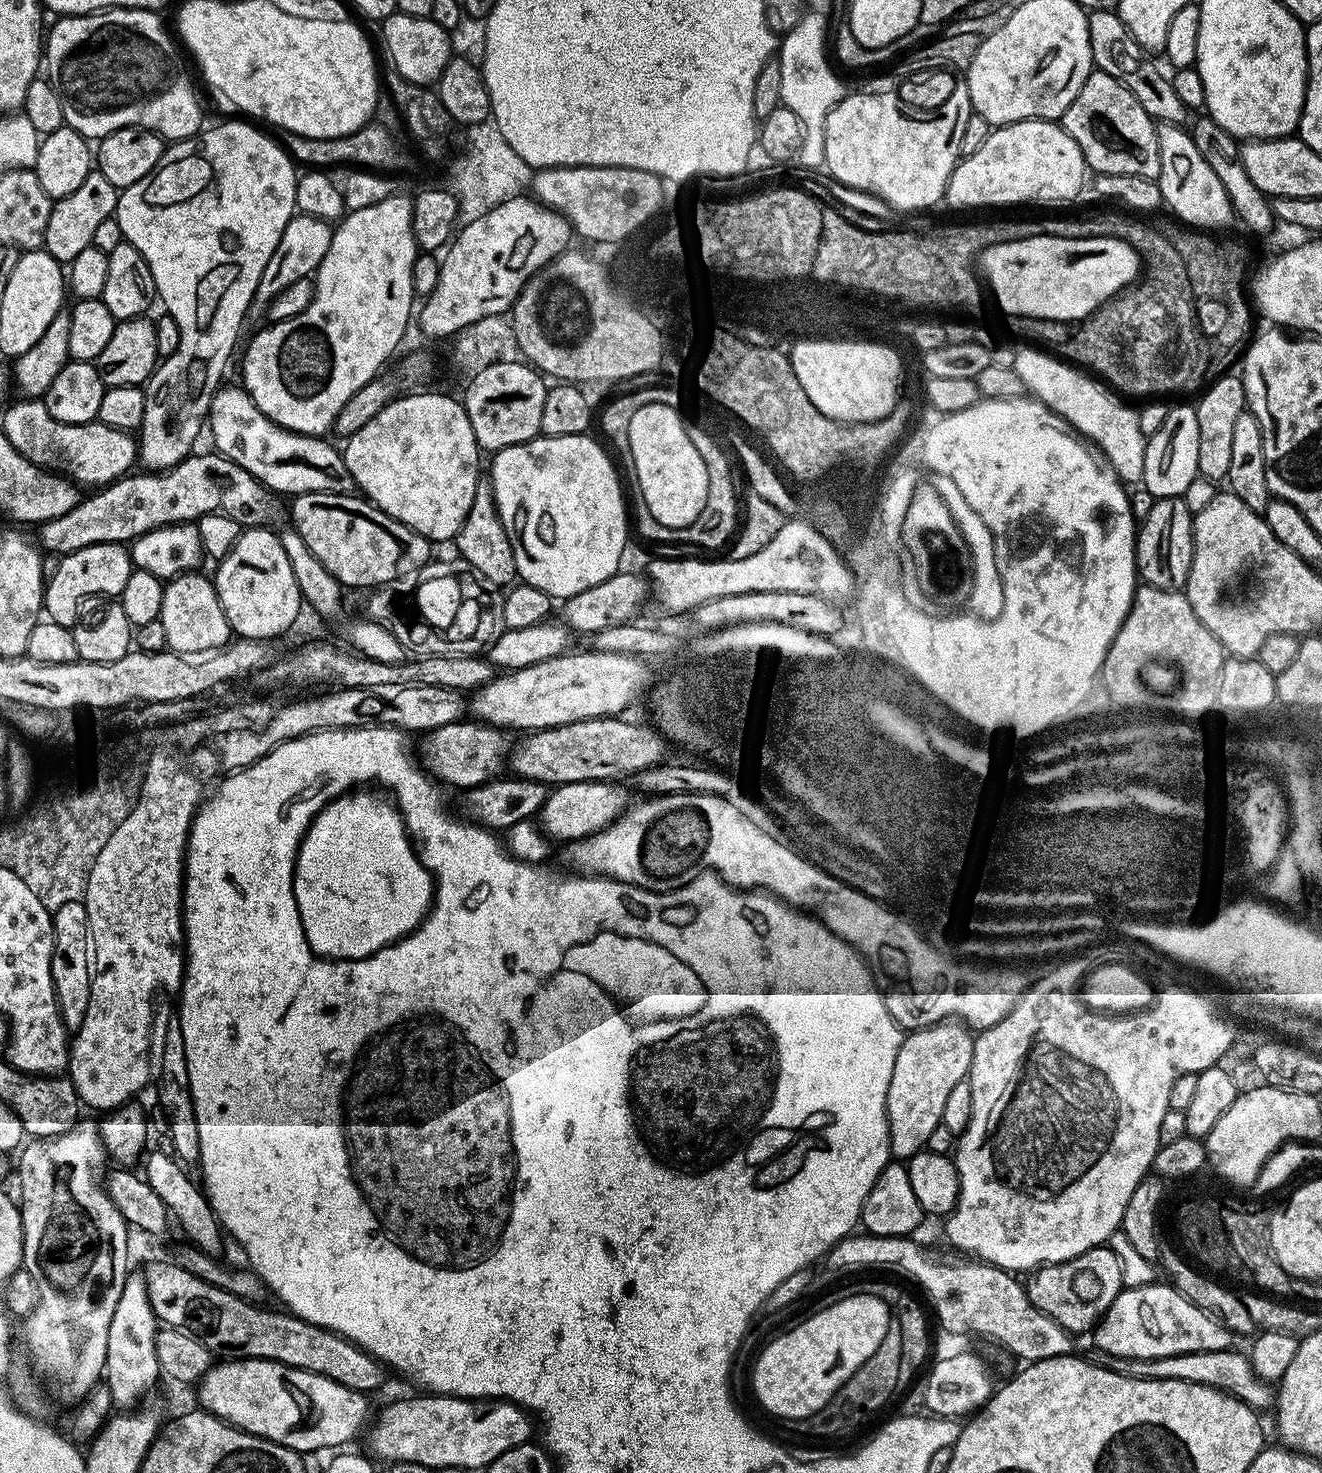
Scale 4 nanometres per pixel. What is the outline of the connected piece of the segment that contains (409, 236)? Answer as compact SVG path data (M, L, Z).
M397 194L386 198L382 202L374 202L374 206L366 206L366 210L348 212L335 225L330 250L326 250L326 258L322 258L322 262L316 268L314 273L316 293L312 296L310 306L306 306L306 310L302 310L302 314L298 314L294 318L269 323L267 325L269 328L262 329L249 342L248 349L244 352L244 381L242 381L242 387L245 392L248 392L249 398L257 404L258 410L278 426L284 427L288 431L300 432L306 436L323 437L328 434L326 432L331 433L338 418L338 410L342 410L342 406L346 406L346 402L350 402L351 396L358 394L358 390L362 390L362 386L366 386L366 382L374 379L381 369L397 355L396 347L399 346L400 339L403 338L404 331L408 328L408 319L411 316L413 319L414 316L414 304L412 308L412 300L414 301L412 271L414 270L418 249L416 235L412 232L412 202L413 197L411 195Z

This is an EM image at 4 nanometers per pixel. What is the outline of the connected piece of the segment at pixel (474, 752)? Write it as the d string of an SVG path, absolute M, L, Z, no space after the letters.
M464 718L450 726L442 726L433 732L423 733L419 737L419 759L428 775L441 785L453 784L460 790L471 789L480 784L488 784L503 773L500 771L506 768L506 757L510 752L510 743L508 744L504 736L507 735L503 728Z

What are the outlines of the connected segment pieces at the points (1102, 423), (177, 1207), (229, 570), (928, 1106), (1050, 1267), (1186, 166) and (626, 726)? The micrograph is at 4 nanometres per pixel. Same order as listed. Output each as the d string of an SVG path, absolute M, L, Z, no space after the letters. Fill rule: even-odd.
M1024 347L1028 348L1022 349L1021 352L1017 351L1010 365L1013 371L1018 374L1021 385L1027 391L1029 388L1032 391L1029 393L1035 399L1042 401L1049 413L1057 412L1065 420L1063 423L1065 425L1073 424L1073 426L1068 426L1075 429L1081 437L1089 436L1104 451L1105 457L1103 456L1103 459L1106 464L1106 459L1108 459L1109 464L1107 467L1125 485L1139 485L1144 479L1148 441L1140 425L1137 409L1123 404L1120 401L1123 399L1115 391L1109 390L1099 379L1077 370L1071 363L1065 362L1063 359L1060 359L1061 361L1055 360L1054 357L1039 352L1036 349L1039 347Z
M149 1151L143 1157L142 1175L154 1193L158 1194L168 1209L168 1215L184 1231L184 1236L193 1248L200 1248L207 1256L219 1257L224 1248L225 1233L220 1226L220 1220L214 1214L207 1196L204 1195L201 1185L196 1184L187 1176L185 1165L179 1159L173 1158L167 1151ZM172 1159L172 1160L171 1160Z
M261 526L258 528L244 528L241 531L240 536L234 542L234 546L226 554L226 558L219 561L218 567L220 568L214 575L214 583L216 585L216 593L218 598L222 602L222 610L226 614L228 619L228 625L232 627L233 633L237 637L243 638L245 640L258 640L263 642L272 642L275 636L280 636L296 619L300 616L300 608L302 609L302 597L300 591L298 590L298 582L294 582L294 570L290 570L290 558L286 558L286 550L282 550L282 542L280 541L279 535L274 531L271 532L271 527Z
M959 1022L931 1024L929 1028L909 1031L900 1041L898 1058L894 1062L894 1078L890 1078L890 1090L886 1096L888 1111L888 1141L892 1156L897 1161L907 1162L914 1154L925 1151L930 1134L939 1126L942 1109L946 1107L946 1098L958 1082L966 1079L972 1068L973 1033Z
M1107 1246L1092 1248L1066 1262L1045 1264L1027 1277L1030 1302L1042 1314L1054 1318L1070 1334L1091 1333L1122 1290L1124 1279L1116 1255Z
M1157 123L1156 136L1160 155L1158 177L1160 193L1166 208L1169 208L1180 219L1177 221L1196 230L1224 228L1228 223L1233 223L1234 213L1230 198L1226 194L1222 182L1218 182L1218 174L1214 174L1214 170L1210 170L1210 162L1206 162L1206 158L1202 158L1191 135L1181 125Z
M599 716L598 718L590 718L589 720L579 720L578 722L570 722L569 724L559 724L559 726L556 727L556 728L541 728L539 730L529 731L527 733L527 735L525 735L525 736L528 736L528 737L526 737L525 740L522 741L521 744L517 746L517 748L516 748L516 745L515 745L515 747L513 747L511 749L511 752L510 752L510 768L513 768L513 770L511 770L511 771L513 773L515 773L515 775L517 777L520 777L522 779L536 780L536 781L538 781L538 783L542 783L542 784L545 784L547 786L555 786L557 784L569 784L570 782L586 782L587 780L602 780L602 781L605 781L605 782L612 782L612 781L615 781L616 779L624 778L624 777L620 777L620 776L628 776L628 778L632 778L632 777L635 777L637 772L641 772L642 770L646 770L647 768L656 768L656 767L658 767L659 764L665 763L665 760L666 760L667 756L664 756L664 755L666 755L668 750L670 750L669 742L666 741L663 738L663 736L661 736L660 733L656 731L656 729L654 727L649 726L647 723L645 723L646 725L635 724L635 722L632 721L632 720L624 720L624 719L628 719L628 718L621 718L620 716Z

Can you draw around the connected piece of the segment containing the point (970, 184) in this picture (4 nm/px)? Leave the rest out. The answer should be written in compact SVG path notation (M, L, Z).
M1023 120L997 127L972 156L961 159L948 179L946 204L952 208L984 208L987 204L1048 204L1051 200L1072 200L1084 184L1084 155L1066 134L1066 130L1050 120Z

